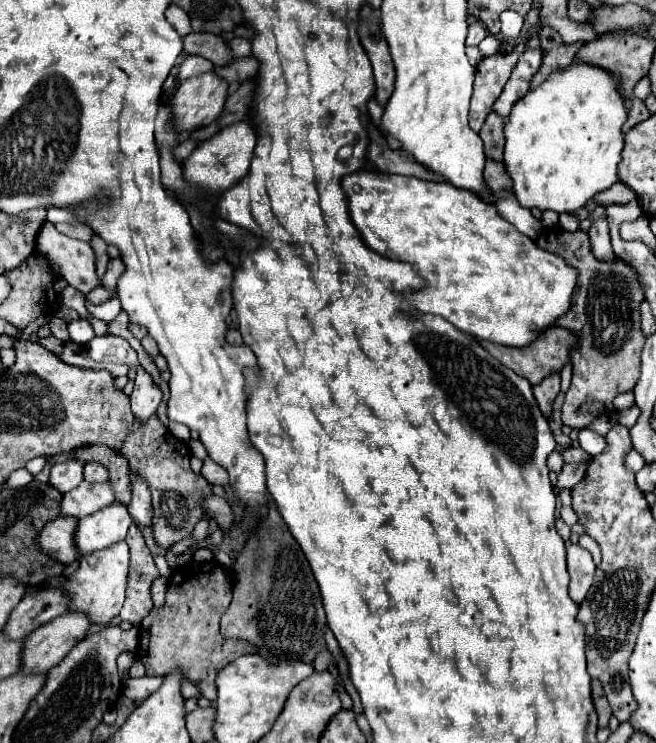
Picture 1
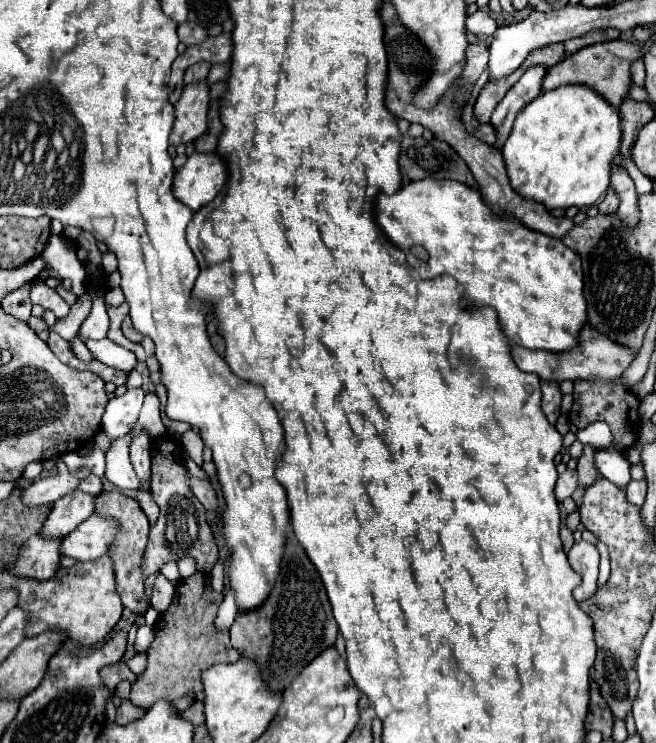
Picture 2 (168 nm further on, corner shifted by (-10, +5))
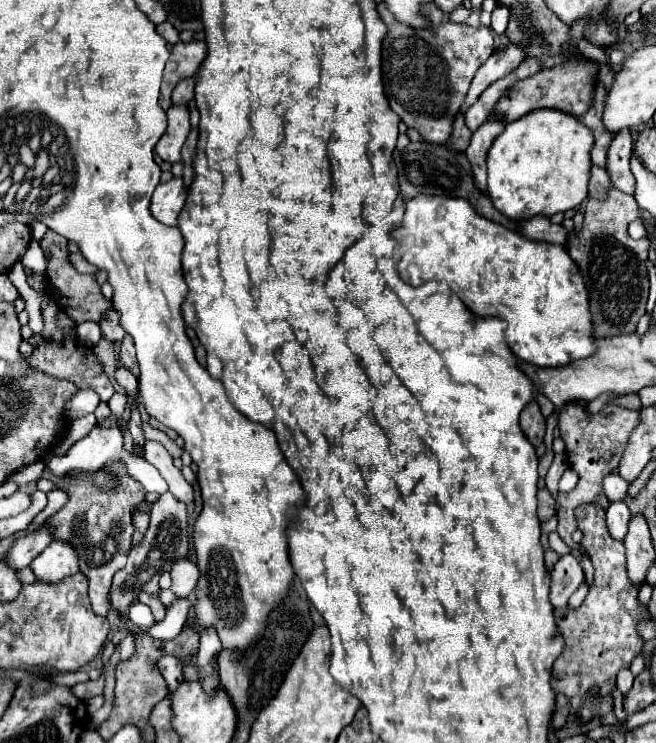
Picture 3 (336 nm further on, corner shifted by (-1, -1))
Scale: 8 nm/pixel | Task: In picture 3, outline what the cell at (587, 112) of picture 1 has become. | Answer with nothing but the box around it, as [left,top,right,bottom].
[488,108,594,220]

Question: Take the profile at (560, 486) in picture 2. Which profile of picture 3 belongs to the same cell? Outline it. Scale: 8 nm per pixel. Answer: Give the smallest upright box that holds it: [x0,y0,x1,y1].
[538,488,556,522]

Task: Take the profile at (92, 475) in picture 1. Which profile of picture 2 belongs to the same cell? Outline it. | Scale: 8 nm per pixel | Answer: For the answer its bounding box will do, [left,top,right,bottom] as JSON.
[77,476,103,494]

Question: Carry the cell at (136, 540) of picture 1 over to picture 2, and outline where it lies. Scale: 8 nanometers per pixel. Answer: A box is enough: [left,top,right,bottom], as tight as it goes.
[95,492,149,614]

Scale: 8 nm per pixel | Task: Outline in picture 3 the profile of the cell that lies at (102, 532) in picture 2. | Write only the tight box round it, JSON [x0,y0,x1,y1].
[30,540,80,582]

